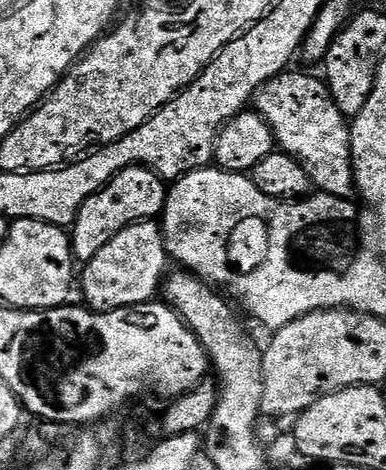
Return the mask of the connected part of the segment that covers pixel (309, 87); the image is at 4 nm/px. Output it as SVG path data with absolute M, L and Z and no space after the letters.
M284 72L268 80L255 94L254 109L269 124L278 149L303 165L316 191L350 199L356 188L348 119L337 108L322 77L291 73Z

